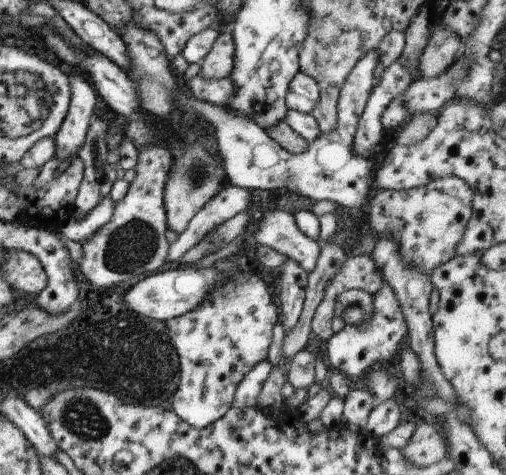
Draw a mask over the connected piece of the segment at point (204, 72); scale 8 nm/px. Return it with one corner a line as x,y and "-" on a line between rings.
220,29
211,49
204,57
198,75
205,79
228,77
233,67
233,40
229,29

